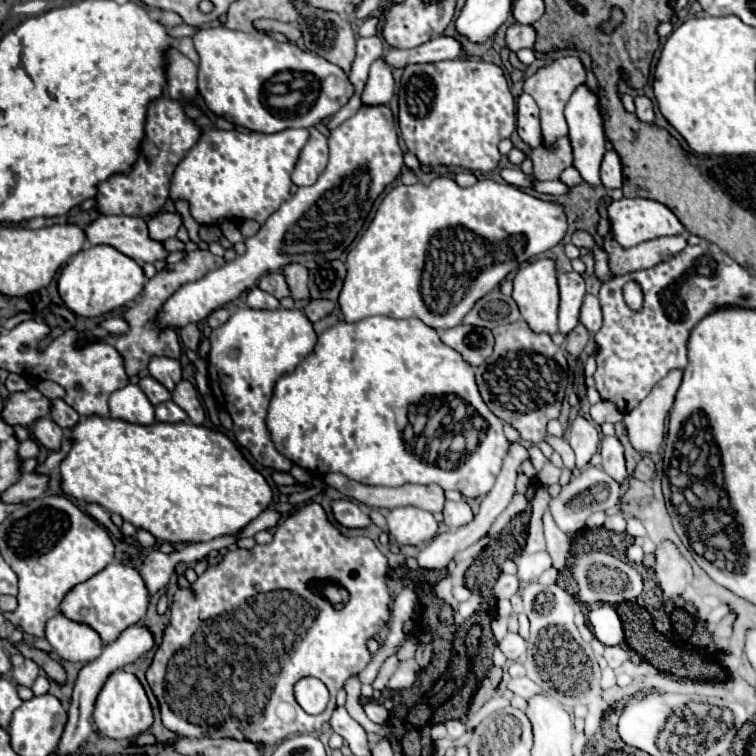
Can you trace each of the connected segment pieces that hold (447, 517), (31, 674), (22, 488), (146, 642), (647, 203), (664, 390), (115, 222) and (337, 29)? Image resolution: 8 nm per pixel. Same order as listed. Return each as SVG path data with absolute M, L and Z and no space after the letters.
M445 501L443 523L447 527L461 527L473 519L473 511L465 501Z
M17 653L17 655L11 655L11 675L17 681L17 685L31 687L39 675L39 667L31 659Z
M25 473L19 477L19 481L11 487L7 487L3 491L3 501L17 505L17 503L25 503L31 499L37 499L43 495L43 491L47 489L47 475L37 475L37 473Z
M133 625L129 629L125 629L117 641L113 643L107 643L103 647L103 653L87 663L81 673L79 673L79 679L75 683L75 691L73 691L73 701L71 701L71 707L69 707L69 719L67 719L67 725L65 725L65 731L63 731L63 737L59 741L59 755L73 755L79 751L79 745L87 739L87 735L93 731L91 729L91 723L89 723L89 715L93 713L93 705L95 705L95 699L97 699L97 693L101 691L103 683L107 681L107 677L117 671L117 669L123 669L125 665L133 663L135 659L139 659L141 655L145 655L149 649L153 647L153 635L141 627L141 625Z
M625 197L621 201L613 201L607 211L615 239L623 247L633 247L655 237L679 235L685 231L675 213L659 201Z
M679 369L671 371L651 389L651 393L637 405L637 409L623 417L627 437L635 451L641 455L657 453L661 449L661 443L665 439L665 421L679 389L681 375L683 373Z
M101 215L87 225L85 235L91 245L111 245L123 255L143 263L155 263L167 255L163 243L149 239L147 223L141 217Z
M299 5L297 27L303 33L303 41L309 51L349 73L355 59L355 33L341 15L315 9L313 5Z

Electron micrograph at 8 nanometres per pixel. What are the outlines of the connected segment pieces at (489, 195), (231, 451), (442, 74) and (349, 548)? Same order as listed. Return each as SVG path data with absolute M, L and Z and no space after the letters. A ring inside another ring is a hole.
M437 177L433 179L429 185L421 185L421 183L415 183L415 185L395 185L381 201L379 209L377 209L377 215L375 219L371 221L369 229L365 231L365 235L359 239L359 243L347 253L347 277L343 281L343 289L339 293L339 309L343 313L343 321L347 323L355 323L355 321L361 321L365 317L371 317L371 315L385 315L385 317L393 317L393 319L409 319L409 317L417 317L421 319L427 327L431 329L449 329L449 327L457 327L461 323L461 319L471 311L471 307L483 297L487 295L489 291L497 289L499 283L511 273L515 271L521 263L529 261L531 257L539 255L539 253L545 253L549 249L553 249L567 233L567 215L563 211L563 207L559 203L551 203L551 201L543 201L543 199L537 199L529 193L525 193L523 189L519 187L513 187L513 185L507 185L507 183L495 183L491 179L483 179L483 181L477 181L473 187L459 187L453 179L449 177Z
M85 417L79 419L79 425L71 427L69 433L71 439L71 451L61 461L61 491L77 501L83 503L97 503L109 513L117 513L123 521L129 521L137 529L149 531L155 539L169 541L169 543L199 543L199 541L211 541L221 535L235 535L239 533L247 523L251 523L261 511L265 511L271 505L271 487L267 485L265 477L259 475L239 453L239 449L233 445L231 439L227 439L223 433L205 429L201 425L187 425L187 423L153 423L153 425L133 425L127 421L111 419L111 417Z
M437 61L429 65L409 65L403 69L399 89L399 127L407 149L419 159L423 171L437 165L465 167L469 171L493 171L501 159L497 145L515 131L515 103L501 67L485 61Z
M309 503L309 505L303 505L303 509L299 507L297 511L293 511L289 517L281 519L275 527L275 533L273 533L273 541L267 543L267 545L255 545L253 549L235 549L235 551L229 551L223 561L215 567L209 567L203 575L197 577L195 583L191 583L189 589L185 587L179 587L173 595L173 601L171 601L171 617L165 625L165 631L163 631L163 639L161 639L161 645L147 669L147 683L151 685L153 689L153 695L157 697L159 701L159 711L161 711L161 719L163 719L163 725L167 729L171 729L173 733L177 735L183 735L183 737L191 737L191 725L199 725L199 729L207 729L207 733L199 733L199 737L213 737L213 739L221 739L223 733L219 733L219 729L223 729L223 721L227 721L231 725L231 735L245 735L247 739L255 739L253 743L273 743L277 745L279 741L283 741L285 737L289 735L295 735L295 733L313 733L315 731L315 723L317 723L317 731L321 731L321 725L329 721L333 709L335 709L335 695L337 691L345 685L347 677L351 675L357 675L361 673L371 659L367 659L367 639L371 639L389 619L389 591L387 591L387 571L389 571L389 565L387 565L387 557L377 549L377 545L369 539L369 537L343 537L343 533L337 529L337 525L333 525L325 513L325 509L319 505L319 503ZM313 581L333 581L337 585L343 585L347 591L349 591L349 601L343 605L343 607L335 607L331 605L327 599L323 599L319 593L315 593L315 589L311 587ZM181 647L187 647L183 649L183 653L179 653L179 657L175 657L175 661L171 661L169 665L169 659L181 649ZM303 677L317 677L319 681L323 681L331 693L331 701L327 705L327 709L321 713L321 715L307 715L301 705L295 701L295 683ZM249 709L259 709L259 717L249 717Z

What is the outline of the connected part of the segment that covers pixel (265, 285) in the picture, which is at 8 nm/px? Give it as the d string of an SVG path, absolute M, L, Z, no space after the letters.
M279 271L263 275L263 277L259 279L259 287L261 287L263 291L271 293L271 295L277 297L277 299L289 297L289 287L287 287L287 283L285 283L285 277L283 277Z

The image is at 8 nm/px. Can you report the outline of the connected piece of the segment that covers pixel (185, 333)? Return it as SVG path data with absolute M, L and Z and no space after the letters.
M195 323L185 325L185 327L179 331L179 337L181 337L181 343L183 343L187 349L197 351L199 341L201 341L201 333L199 333L199 329L197 329Z

